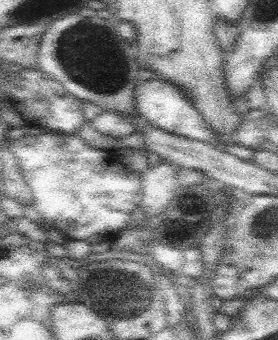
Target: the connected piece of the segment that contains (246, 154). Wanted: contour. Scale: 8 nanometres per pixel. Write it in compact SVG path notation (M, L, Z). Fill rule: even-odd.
M154 77L153 79L142 80L137 84L135 91L135 109L143 115L155 128L163 129L178 135L189 137L190 139L205 141L220 146L224 151L243 159L244 161L255 161L253 149L236 145L231 141L230 136L220 137L207 124L202 114L196 109L195 103L187 96L187 91L183 87L178 87L175 83L170 83L165 79Z

